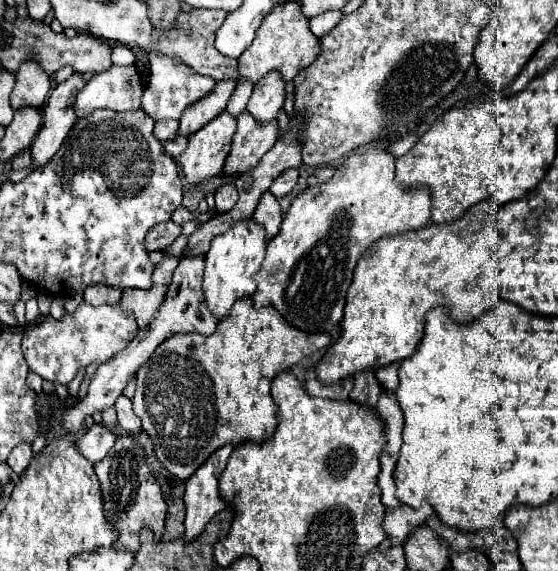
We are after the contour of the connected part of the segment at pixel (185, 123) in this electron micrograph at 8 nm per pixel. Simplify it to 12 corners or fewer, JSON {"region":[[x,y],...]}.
{"region":[[216,81],[206,99],[186,107],[178,133],[188,137],[226,111],[234,81]]}

